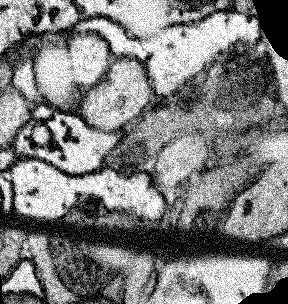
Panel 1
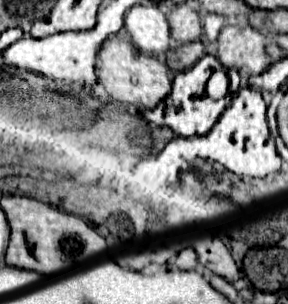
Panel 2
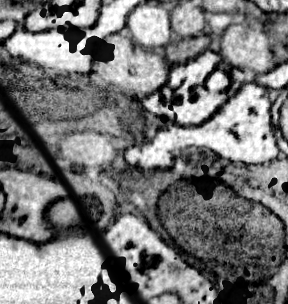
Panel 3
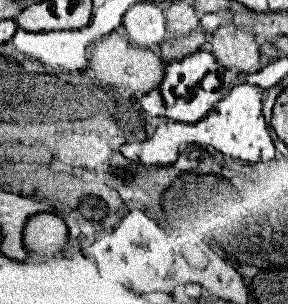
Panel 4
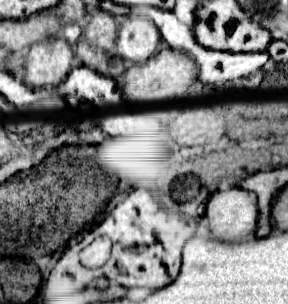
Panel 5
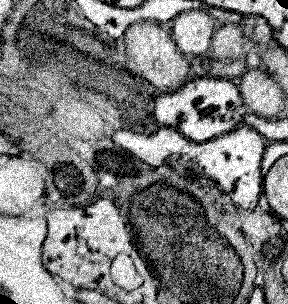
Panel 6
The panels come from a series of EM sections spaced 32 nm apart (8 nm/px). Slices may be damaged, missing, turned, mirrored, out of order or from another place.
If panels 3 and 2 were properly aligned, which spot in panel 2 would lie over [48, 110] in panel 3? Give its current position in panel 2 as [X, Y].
[52, 116]

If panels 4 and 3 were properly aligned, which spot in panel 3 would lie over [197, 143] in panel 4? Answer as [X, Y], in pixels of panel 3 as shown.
[197, 145]

